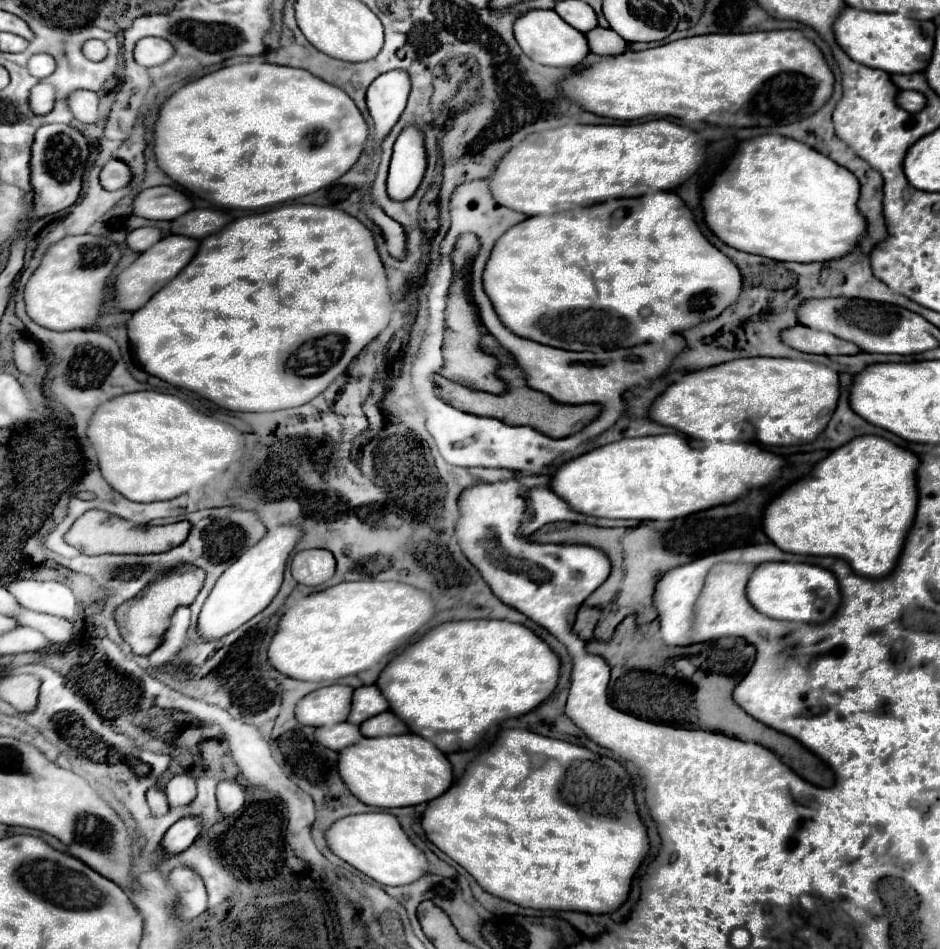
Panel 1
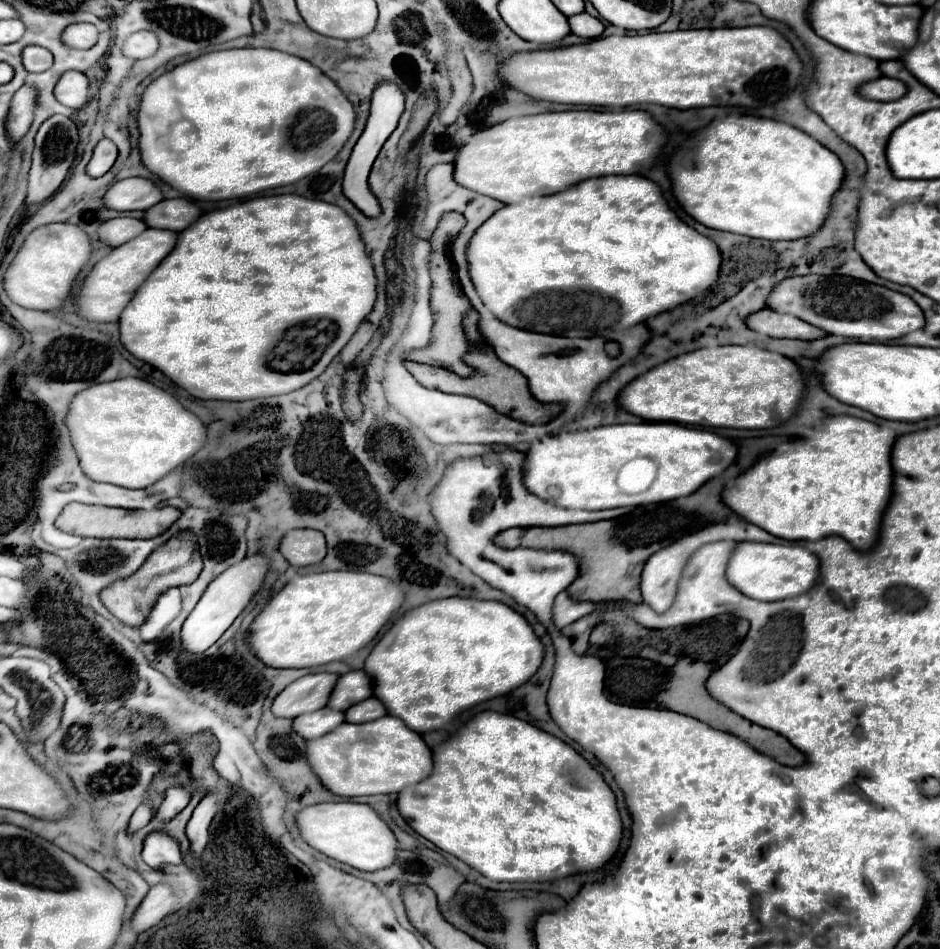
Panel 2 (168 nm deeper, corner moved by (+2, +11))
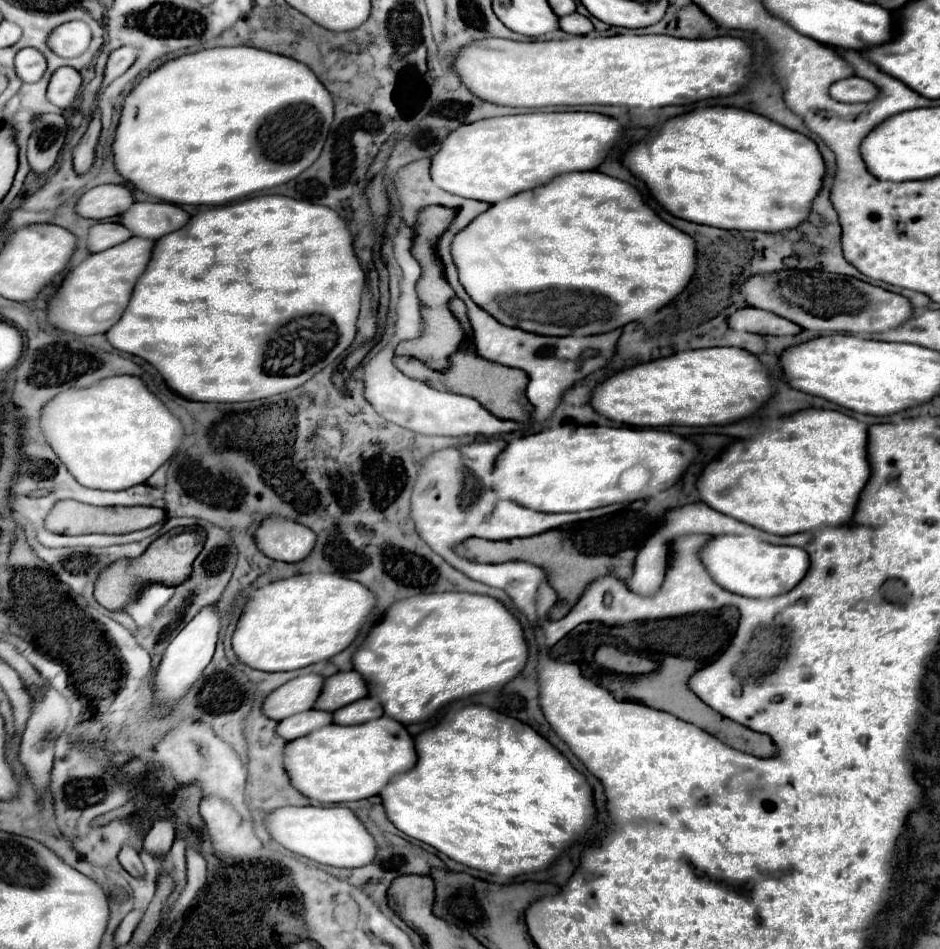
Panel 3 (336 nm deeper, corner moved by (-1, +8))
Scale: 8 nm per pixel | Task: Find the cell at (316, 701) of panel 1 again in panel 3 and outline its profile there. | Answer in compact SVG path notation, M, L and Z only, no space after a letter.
M302 675L296 677L276 691L268 695L264 701L264 715L268 715L274 721L282 721L290 715L310 711L320 697L320 691L324 687L322 675Z

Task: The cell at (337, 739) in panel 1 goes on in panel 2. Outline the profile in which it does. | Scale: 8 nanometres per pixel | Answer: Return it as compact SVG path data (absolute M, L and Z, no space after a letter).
M321 708L317 712L309 712L309 714L301 714L293 720L293 730L299 736L305 736L305 740L311 738L319 738L331 730L335 730L339 724L345 722L345 714L331 710L331 708Z

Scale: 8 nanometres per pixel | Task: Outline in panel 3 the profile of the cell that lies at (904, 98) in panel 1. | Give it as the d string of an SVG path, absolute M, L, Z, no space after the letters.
M848 77L830 87L830 95L846 103L868 103L878 97L878 87L862 77Z

